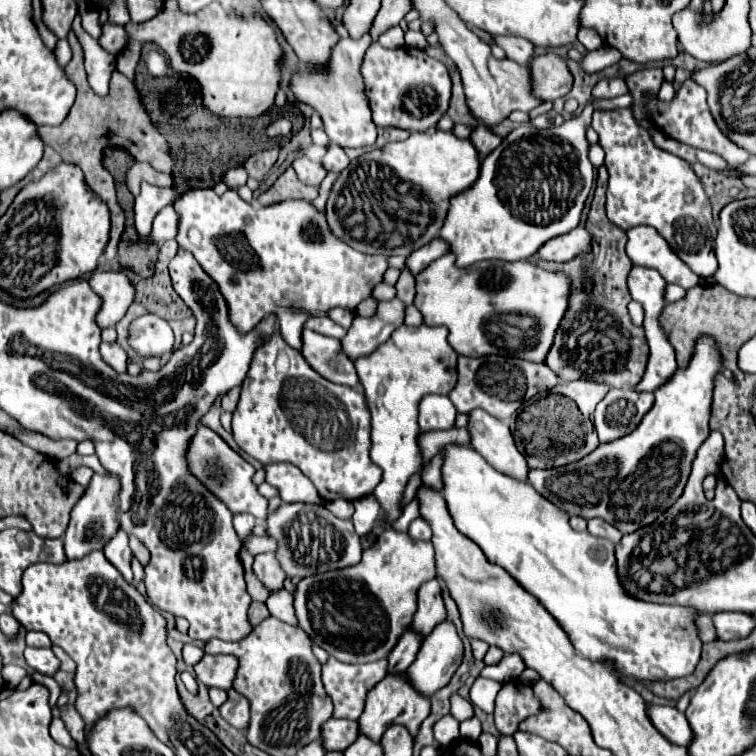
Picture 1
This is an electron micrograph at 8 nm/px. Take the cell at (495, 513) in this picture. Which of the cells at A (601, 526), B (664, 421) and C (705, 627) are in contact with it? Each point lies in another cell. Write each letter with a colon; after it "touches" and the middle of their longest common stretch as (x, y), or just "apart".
A: touches (600, 537)
B: touches (547, 499)
C: touches (697, 632)

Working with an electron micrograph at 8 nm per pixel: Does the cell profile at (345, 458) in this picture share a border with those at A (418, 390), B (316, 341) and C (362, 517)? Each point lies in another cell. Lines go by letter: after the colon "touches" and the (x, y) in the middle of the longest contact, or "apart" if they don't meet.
A: touches (370, 439)
B: touches (322, 375)
C: touches (362, 497)

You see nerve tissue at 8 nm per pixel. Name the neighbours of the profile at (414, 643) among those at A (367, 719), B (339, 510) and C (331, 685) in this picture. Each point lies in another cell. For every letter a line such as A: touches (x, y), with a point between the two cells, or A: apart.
A: touches (395, 672)
B: apart
C: touches (387, 666)

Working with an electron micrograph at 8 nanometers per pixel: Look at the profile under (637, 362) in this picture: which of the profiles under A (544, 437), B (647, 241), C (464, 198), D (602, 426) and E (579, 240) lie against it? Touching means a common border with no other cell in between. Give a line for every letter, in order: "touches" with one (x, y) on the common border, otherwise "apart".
A: touches (588, 380)
B: touches (625, 250)
C: touches (594, 178)
D: touches (622, 388)
E: touches (575, 256)

